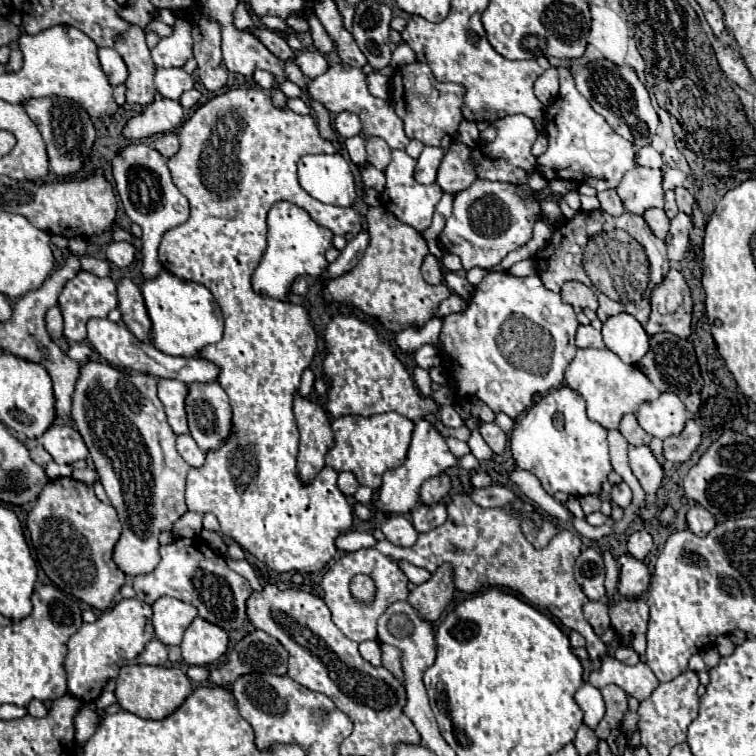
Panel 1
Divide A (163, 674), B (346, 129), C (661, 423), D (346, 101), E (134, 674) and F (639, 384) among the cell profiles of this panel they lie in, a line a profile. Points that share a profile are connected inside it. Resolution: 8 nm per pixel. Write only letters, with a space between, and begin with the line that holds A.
A E
B
C
D
F

